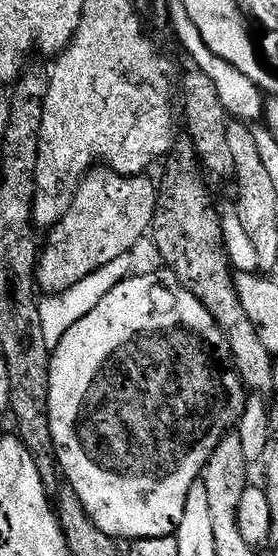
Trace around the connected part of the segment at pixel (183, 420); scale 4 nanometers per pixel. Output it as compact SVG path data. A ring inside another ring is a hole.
M159 268L151 274L135 273L125 278L84 320L72 324L64 336L57 339L50 356L50 387L48 388L48 416L52 424L52 440L54 451L58 453L58 465L61 473L78 496L88 512L88 516L108 537L115 540L130 538L168 538L177 531L180 516L184 516L184 500L188 500L188 492L194 482L199 481L212 452L220 444L225 434L231 433L241 420L245 410L248 390L243 385L241 375L235 369L233 354L224 332L218 327L212 312L205 307L192 292L188 291L174 278L172 271Z

